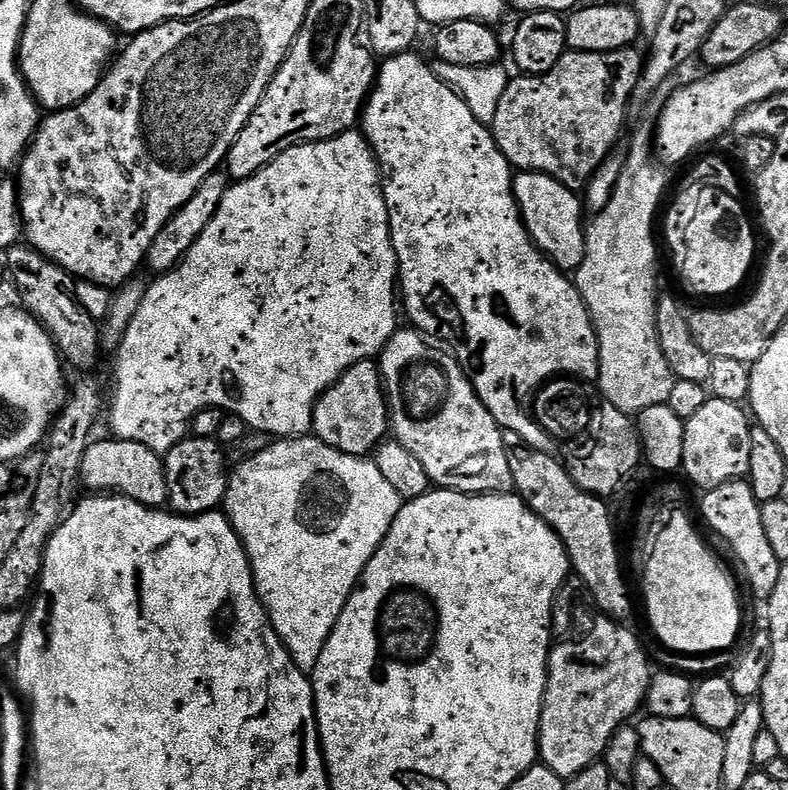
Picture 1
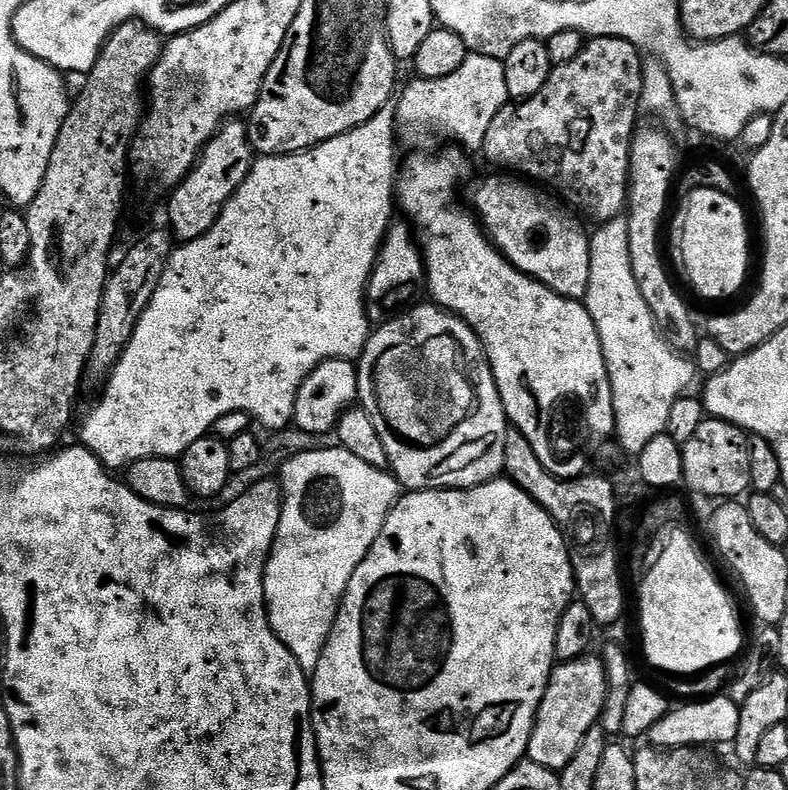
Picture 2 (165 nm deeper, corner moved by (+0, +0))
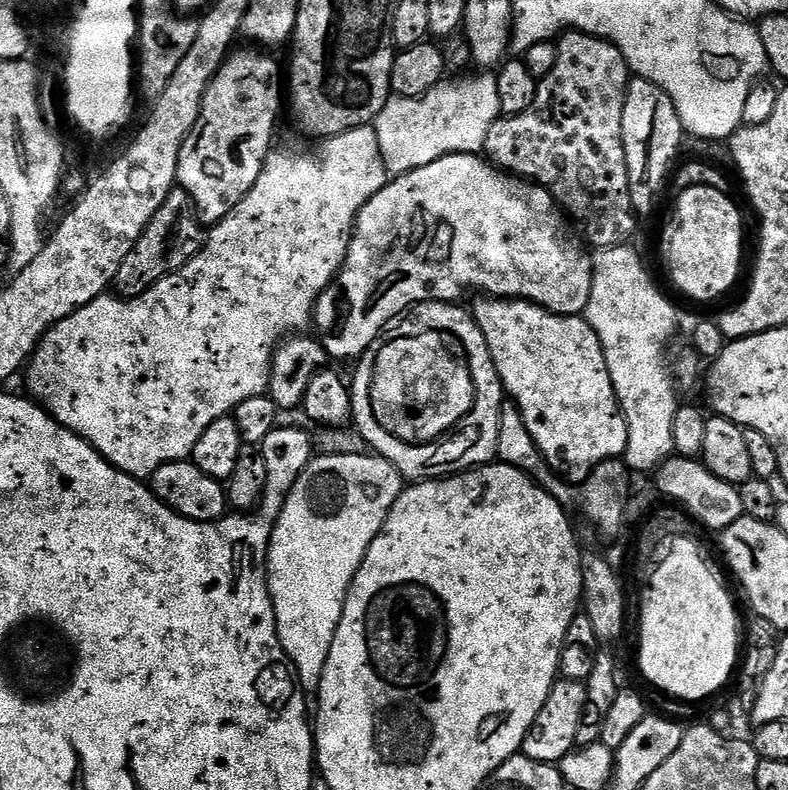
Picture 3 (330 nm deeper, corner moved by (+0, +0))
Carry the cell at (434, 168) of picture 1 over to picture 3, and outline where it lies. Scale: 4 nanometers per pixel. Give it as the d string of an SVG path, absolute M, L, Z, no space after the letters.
M480 298L470 311L476 325L486 338L490 358L498 370L500 385L507 399L515 404L530 430L530 438L538 446L549 468L573 486L587 480L589 474L602 462L623 457L628 445L626 418L620 412L616 400L614 382L606 370L606 358L602 354L602 342L588 325L583 315L559 316L548 312L529 300L506 300L503 298Z

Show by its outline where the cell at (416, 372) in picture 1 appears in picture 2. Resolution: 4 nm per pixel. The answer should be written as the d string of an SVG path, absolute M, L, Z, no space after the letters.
M417 303L407 310L391 317L387 322L381 323L380 328L371 333L368 344L358 357L358 397L359 407L366 410L370 422L374 422L374 430L378 430L378 438L382 438L382 446L386 446L388 455L388 468L400 483L401 489L413 492L426 492L433 488L473 488L484 484L487 480L495 480L504 470L504 451L506 450L506 434L509 430L508 416L502 406L502 398L498 394L498 386L494 382L494 374L488 365L488 359L484 353L484 347L480 339L474 334L474 330L451 312L445 312L443 308L431 303Z

